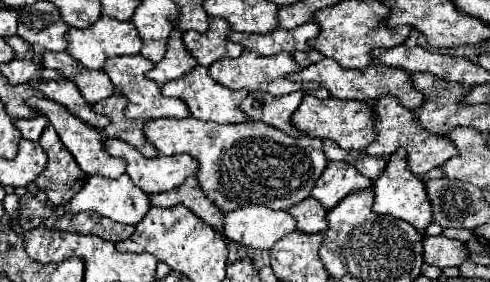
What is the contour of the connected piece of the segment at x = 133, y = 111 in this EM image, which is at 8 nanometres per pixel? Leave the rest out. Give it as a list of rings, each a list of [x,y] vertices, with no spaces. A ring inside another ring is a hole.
[[[141,54],[135,56],[115,56],[115,58],[107,58],[103,72],[109,76],[109,80],[113,82],[115,88],[119,88],[125,96],[127,96],[127,108],[125,114],[127,118],[141,118],[141,120],[153,120],[153,118],[185,118],[189,116],[189,110],[185,106],[183,100],[177,98],[165,98],[159,90],[159,86],[155,82],[151,82],[145,74],[147,70],[153,68],[153,62],[143,58]]]

